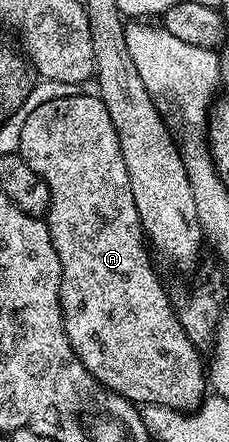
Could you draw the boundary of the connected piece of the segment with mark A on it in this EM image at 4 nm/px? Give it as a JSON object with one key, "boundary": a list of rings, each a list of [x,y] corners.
{"boundary":[[[95,94],[47,100],[23,116],[18,154],[29,162],[29,170],[49,186],[51,201],[45,223],[61,262],[61,314],[65,334],[77,358],[102,387],[110,388],[136,406],[160,404],[178,412],[195,411],[209,392],[205,360],[199,357],[200,349],[185,334],[176,305],[173,300],[171,304],[147,257],[145,233],[137,214],[137,202],[133,202],[133,186],[129,186],[129,170],[125,158],[121,158],[121,146],[109,110],[105,110]]]}

